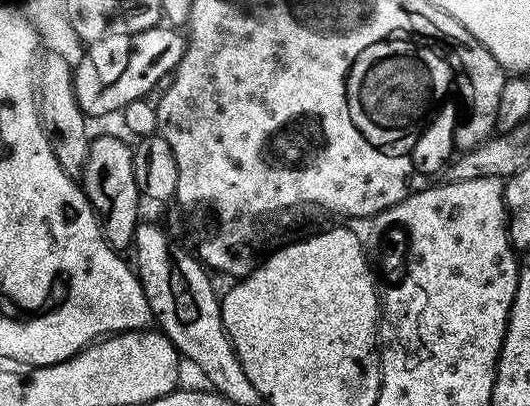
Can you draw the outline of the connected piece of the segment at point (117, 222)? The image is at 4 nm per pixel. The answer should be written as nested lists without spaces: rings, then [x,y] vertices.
[[[94,136],[89,143],[88,173],[88,199],[103,222],[103,232],[114,249],[125,251],[128,245],[130,248],[134,244],[137,236],[137,227],[142,220],[141,201],[143,202],[139,169],[138,166],[137,169],[133,166],[133,153],[129,150],[128,143],[121,137]]]

